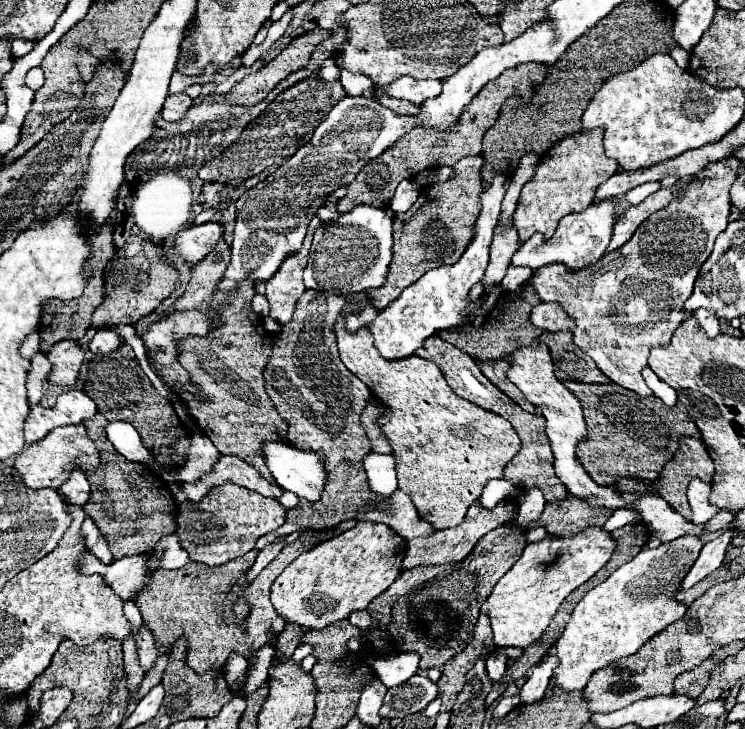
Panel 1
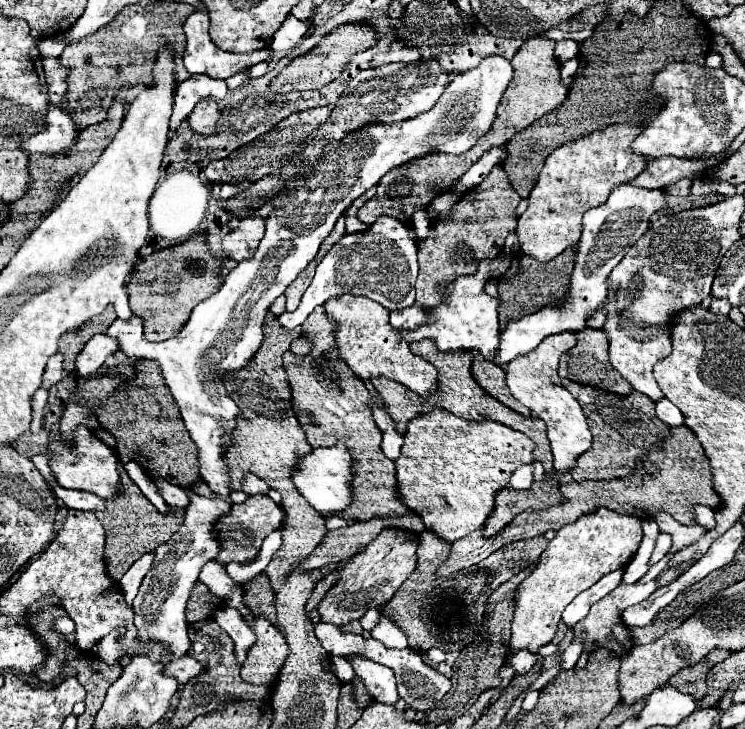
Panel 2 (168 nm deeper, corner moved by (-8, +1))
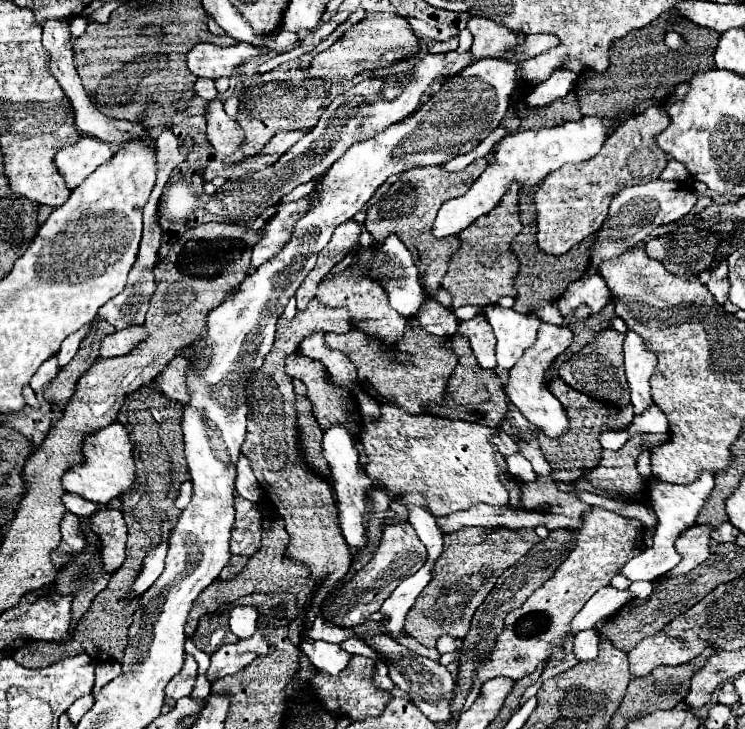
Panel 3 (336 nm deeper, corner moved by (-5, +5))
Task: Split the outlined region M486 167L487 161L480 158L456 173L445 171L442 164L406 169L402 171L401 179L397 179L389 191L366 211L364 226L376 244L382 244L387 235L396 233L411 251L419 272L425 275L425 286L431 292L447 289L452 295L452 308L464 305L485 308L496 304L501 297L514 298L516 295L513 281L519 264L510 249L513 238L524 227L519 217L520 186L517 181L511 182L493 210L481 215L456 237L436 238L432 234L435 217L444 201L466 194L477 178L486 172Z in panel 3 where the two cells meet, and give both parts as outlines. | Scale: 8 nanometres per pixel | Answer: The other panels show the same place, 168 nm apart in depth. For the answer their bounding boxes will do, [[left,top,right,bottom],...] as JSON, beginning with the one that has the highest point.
[[365,159,487,292],[440,180,524,308]]

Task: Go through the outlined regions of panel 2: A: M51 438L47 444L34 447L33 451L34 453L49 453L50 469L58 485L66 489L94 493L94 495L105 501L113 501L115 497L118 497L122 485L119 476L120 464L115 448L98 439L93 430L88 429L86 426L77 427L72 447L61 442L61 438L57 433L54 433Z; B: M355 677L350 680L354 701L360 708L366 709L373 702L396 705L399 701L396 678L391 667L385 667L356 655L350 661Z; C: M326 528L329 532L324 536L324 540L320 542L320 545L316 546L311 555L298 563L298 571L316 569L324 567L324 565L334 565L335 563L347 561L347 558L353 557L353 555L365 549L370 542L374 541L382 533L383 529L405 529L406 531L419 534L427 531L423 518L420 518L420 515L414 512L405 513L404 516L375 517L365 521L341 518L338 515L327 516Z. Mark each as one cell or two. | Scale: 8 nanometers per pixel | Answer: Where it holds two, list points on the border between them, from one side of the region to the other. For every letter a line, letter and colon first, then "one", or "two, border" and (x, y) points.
A: one
B: two, border (355, 676), (361, 680), (375, 701)
C: two, border (356, 521), (342, 526), (329, 531)

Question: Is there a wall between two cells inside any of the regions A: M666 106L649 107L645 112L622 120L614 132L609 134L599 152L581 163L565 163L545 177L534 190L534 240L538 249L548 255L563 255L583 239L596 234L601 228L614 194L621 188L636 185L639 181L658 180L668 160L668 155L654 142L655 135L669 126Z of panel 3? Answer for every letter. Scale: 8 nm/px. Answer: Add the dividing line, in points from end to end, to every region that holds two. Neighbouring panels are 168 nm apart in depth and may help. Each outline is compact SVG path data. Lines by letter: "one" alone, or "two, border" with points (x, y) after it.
A: one

